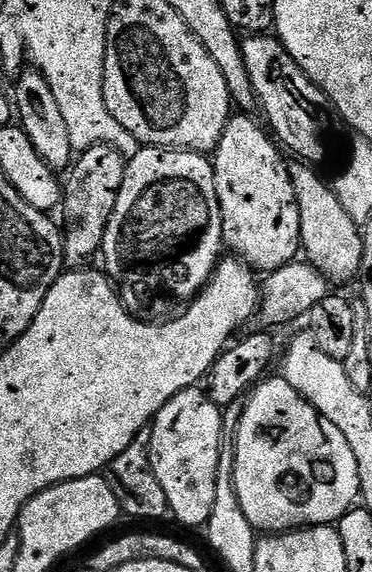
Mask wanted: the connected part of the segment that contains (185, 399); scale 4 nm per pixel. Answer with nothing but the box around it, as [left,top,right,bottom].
[149,386,223,528]

